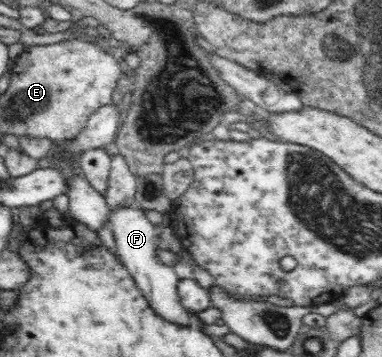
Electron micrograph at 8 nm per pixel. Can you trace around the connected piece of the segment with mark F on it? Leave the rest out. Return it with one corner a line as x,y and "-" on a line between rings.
139,205
117,209
115,213
110,211
109,228
115,236
116,255
124,263
127,271
135,280
135,287
140,295
143,295
148,307
153,309
153,313
160,319
167,320
168,323
179,324
179,327
189,327
186,309
180,302
178,294
178,281
173,270
173,266
167,266
157,258
157,244
160,232
155,225
149,221
145,214
145,209

